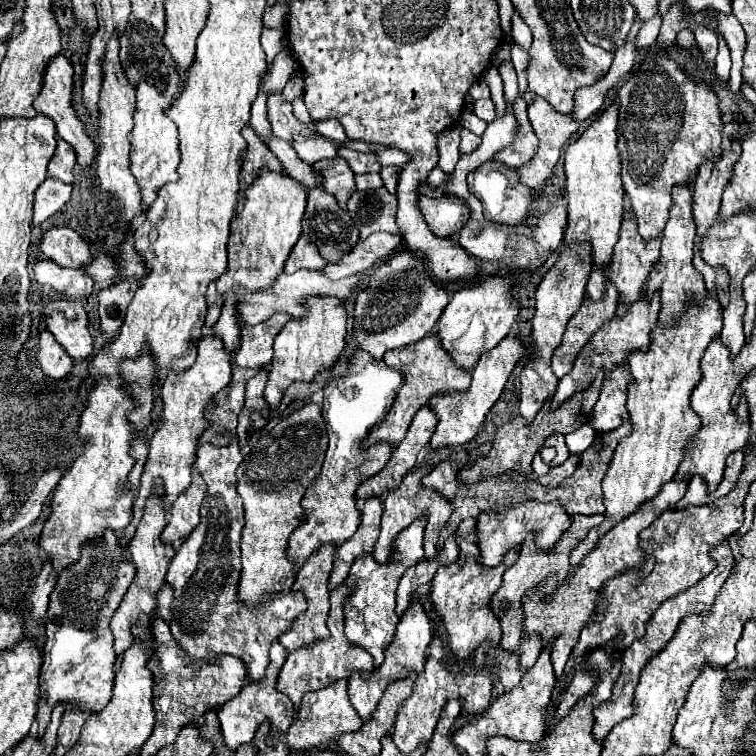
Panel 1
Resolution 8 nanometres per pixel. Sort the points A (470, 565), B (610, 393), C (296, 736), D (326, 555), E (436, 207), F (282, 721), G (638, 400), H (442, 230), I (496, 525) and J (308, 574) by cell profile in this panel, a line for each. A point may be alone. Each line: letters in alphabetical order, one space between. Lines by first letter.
A
B
C
D J
E H
F
G
I

